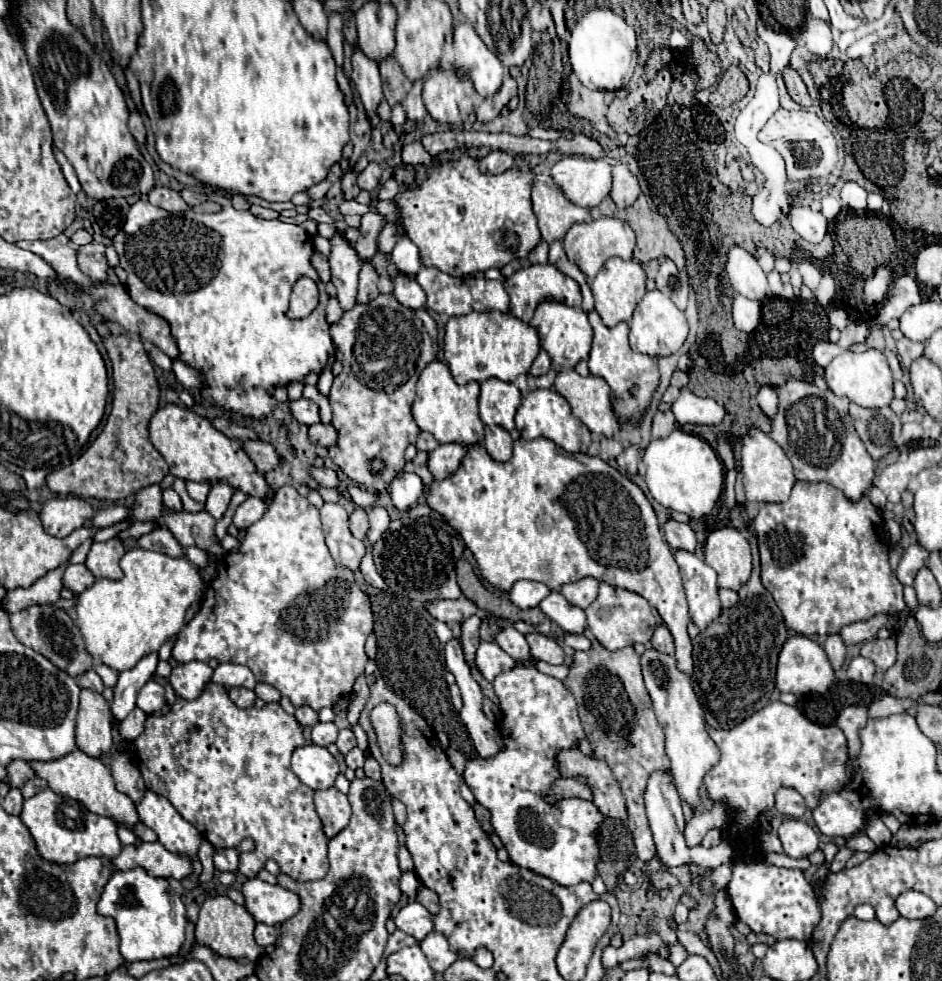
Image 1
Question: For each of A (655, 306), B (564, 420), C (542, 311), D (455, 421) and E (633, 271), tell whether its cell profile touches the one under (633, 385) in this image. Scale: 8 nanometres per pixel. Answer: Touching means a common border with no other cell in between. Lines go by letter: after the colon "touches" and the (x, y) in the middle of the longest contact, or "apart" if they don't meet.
A: touches (632, 348)
B: apart
C: touches (592, 337)
D: apart
E: touches (606, 324)

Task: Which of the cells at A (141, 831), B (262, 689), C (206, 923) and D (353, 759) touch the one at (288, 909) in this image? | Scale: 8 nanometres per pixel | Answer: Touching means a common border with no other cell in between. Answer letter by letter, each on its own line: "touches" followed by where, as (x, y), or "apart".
A: apart
B: apart
C: touches (250, 913)
D: apart

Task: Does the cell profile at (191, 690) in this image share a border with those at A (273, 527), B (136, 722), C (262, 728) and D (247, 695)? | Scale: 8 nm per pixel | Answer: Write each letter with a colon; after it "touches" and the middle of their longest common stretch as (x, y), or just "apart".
A: touches (193, 660)
B: apart
C: touches (197, 696)
D: apart

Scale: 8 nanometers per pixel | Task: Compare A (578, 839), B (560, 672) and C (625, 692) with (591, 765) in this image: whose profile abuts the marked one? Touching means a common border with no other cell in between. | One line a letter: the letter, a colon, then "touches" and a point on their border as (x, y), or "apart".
A: touches (558, 762)
B: apart
C: touches (616, 780)

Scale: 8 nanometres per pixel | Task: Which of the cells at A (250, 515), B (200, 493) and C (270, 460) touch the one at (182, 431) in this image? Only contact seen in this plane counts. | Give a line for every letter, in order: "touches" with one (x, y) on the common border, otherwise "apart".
A: touches (259, 497)
B: touches (201, 480)
C: touches (250, 459)

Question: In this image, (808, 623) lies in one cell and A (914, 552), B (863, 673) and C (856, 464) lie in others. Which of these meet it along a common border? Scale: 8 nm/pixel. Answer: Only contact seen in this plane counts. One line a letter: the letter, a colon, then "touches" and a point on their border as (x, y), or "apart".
A: touches (898, 580)
B: apart
C: touches (835, 487)

